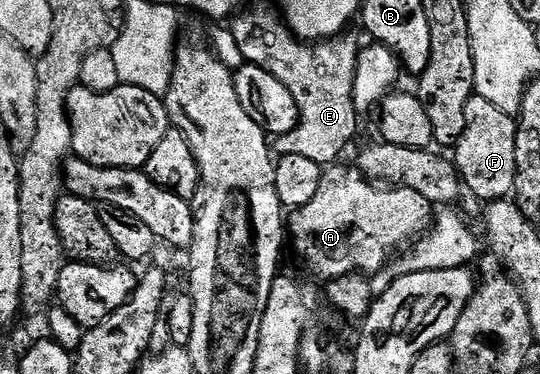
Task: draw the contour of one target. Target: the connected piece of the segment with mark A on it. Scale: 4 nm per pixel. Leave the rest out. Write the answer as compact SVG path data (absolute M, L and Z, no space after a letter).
M331 166L326 169L321 178L321 187L317 190L317 198L313 202L305 202L305 206L294 209L289 216L289 244L295 247L295 252L316 272L319 276L324 276L324 281L341 279L342 276L353 276L356 274L374 274L382 270L387 264L391 263L393 257L400 250L406 249L412 242L419 240L431 228L433 223L433 206L429 198L417 194L417 190L400 188L398 186L380 186L378 183L366 179L358 167L339 168L340 166Z

